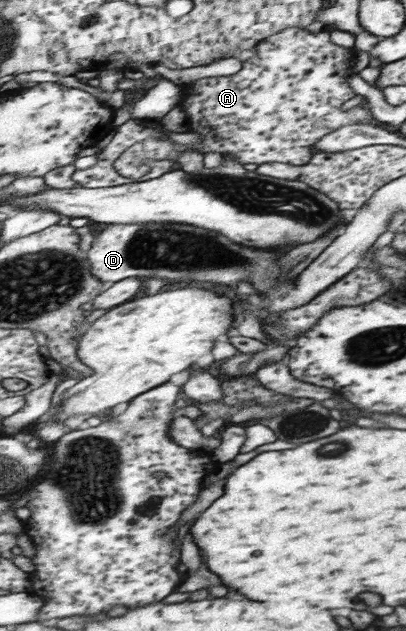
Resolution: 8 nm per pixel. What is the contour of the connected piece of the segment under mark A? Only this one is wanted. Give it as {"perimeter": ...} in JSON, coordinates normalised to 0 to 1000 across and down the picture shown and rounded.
{"perimeter":[[[717,41],[685,54],[672,54],[638,67],[635,86],[596,98],[596,108],[584,116],[569,120],[498,124],[458,149],[458,155],[448,158],[453,171],[446,174],[451,173],[463,185],[468,206],[495,214],[490,227],[448,230],[414,220],[362,219],[350,225],[335,225],[330,231],[318,231],[286,257],[276,257],[276,263],[308,282],[320,285],[347,282],[369,269],[369,265],[352,258],[355,252],[433,255],[433,250],[463,236],[483,238],[498,246],[507,241],[537,241],[547,247],[564,244],[584,250],[591,260],[638,261],[655,257],[700,257],[724,263],[759,260],[778,244],[771,231],[815,209],[860,197],[924,193],[916,177],[899,163],[857,174],[842,171],[857,158],[877,152],[877,143],[862,136],[852,122],[857,114],[872,114],[874,90],[872,76],[842,76],[823,70],[808,48],[773,52]]]}

